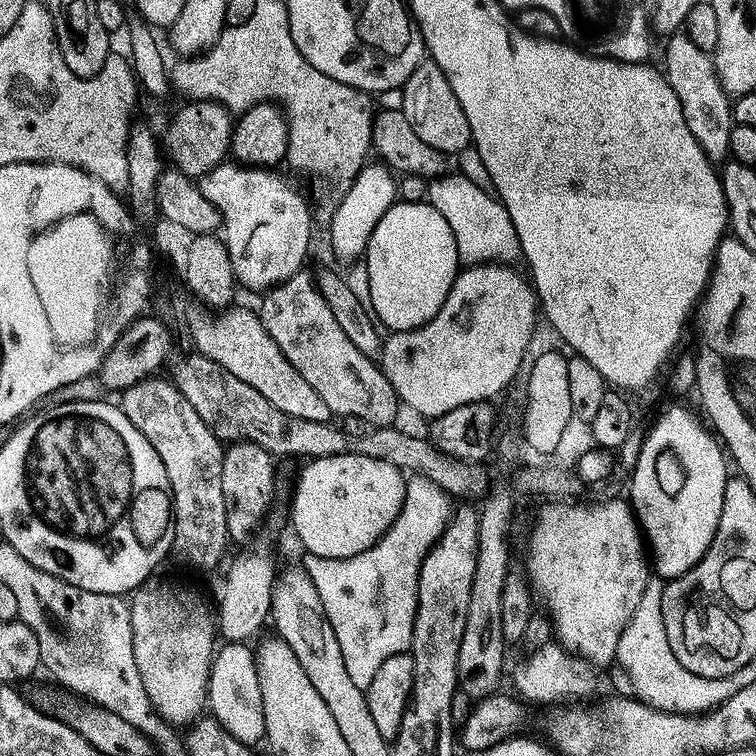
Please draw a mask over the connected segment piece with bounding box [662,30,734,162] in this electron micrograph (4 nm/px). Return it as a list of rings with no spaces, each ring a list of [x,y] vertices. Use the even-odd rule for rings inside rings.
[[[684,30],[672,33],[663,43],[662,71],[670,82],[670,90],[674,90],[674,95],[682,106],[682,118],[686,118],[686,126],[690,126],[690,134],[694,134],[698,146],[702,146],[709,160],[723,161],[729,155],[730,130],[734,123],[732,100],[724,93],[718,82],[711,55],[700,50]]]

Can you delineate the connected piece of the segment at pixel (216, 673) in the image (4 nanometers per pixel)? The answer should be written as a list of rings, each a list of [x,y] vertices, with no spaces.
[[[228,642],[223,647],[212,658],[212,669],[208,675],[207,707],[217,722],[234,738],[238,738],[239,742],[256,746],[259,740],[261,743],[265,739],[262,690],[258,686],[256,657],[253,649],[244,642]]]

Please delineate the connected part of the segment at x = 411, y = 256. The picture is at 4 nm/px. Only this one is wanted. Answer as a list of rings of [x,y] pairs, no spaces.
[[[400,200],[374,226],[362,264],[368,267],[366,300],[375,319],[392,332],[405,332],[438,314],[462,261],[450,225],[432,204]]]

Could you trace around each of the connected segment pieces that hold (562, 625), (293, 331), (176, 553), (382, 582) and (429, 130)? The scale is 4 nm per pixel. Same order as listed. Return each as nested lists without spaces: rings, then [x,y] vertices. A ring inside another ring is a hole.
[[[627,499],[600,500],[597,504],[564,503],[568,502],[545,503],[548,505],[537,514],[532,533],[528,536],[528,557],[524,560],[523,571],[531,587],[538,596],[540,591],[545,606],[552,611],[552,630],[560,647],[592,666],[611,665],[616,659],[619,636],[650,581],[650,564],[646,559],[642,529]]]
[[[301,270],[273,285],[263,293],[258,315],[262,326],[274,338],[278,350],[318,390],[318,398],[337,417],[353,416],[365,420],[364,424],[391,425],[396,419],[398,401],[396,392],[385,378],[379,363],[367,356],[346,338],[330,312],[326,299],[316,287],[313,273]]]
[[[147,378],[130,385],[119,393],[118,407],[134,422],[134,426],[154,446],[162,460],[168,479],[168,490],[172,497],[172,522],[174,531],[170,536],[170,556],[188,568],[208,572],[224,556],[224,547],[230,544],[226,526],[226,502],[222,498],[222,458],[225,445],[212,433],[206,422],[195,413],[194,407],[167,379]]]
[[[413,475],[404,485],[404,501],[396,520],[381,534],[379,540],[369,548],[350,558],[322,558],[305,555],[302,567],[313,580],[325,608],[326,618],[334,628],[338,638],[342,659],[347,673],[356,686],[367,690],[378,666],[399,652],[408,652],[412,646],[414,618],[418,602],[418,574],[424,556],[436,542],[436,537],[444,533],[444,528],[454,511],[454,504],[448,493],[424,475]]]
[[[431,58],[420,61],[418,67],[410,74],[399,93],[400,104],[406,122],[414,126],[414,134],[434,146],[434,150],[449,154],[459,154],[464,148],[472,144],[470,122],[466,122],[466,113],[454,98],[454,90],[450,90],[450,82],[446,82],[446,74],[438,70],[438,66]]]

